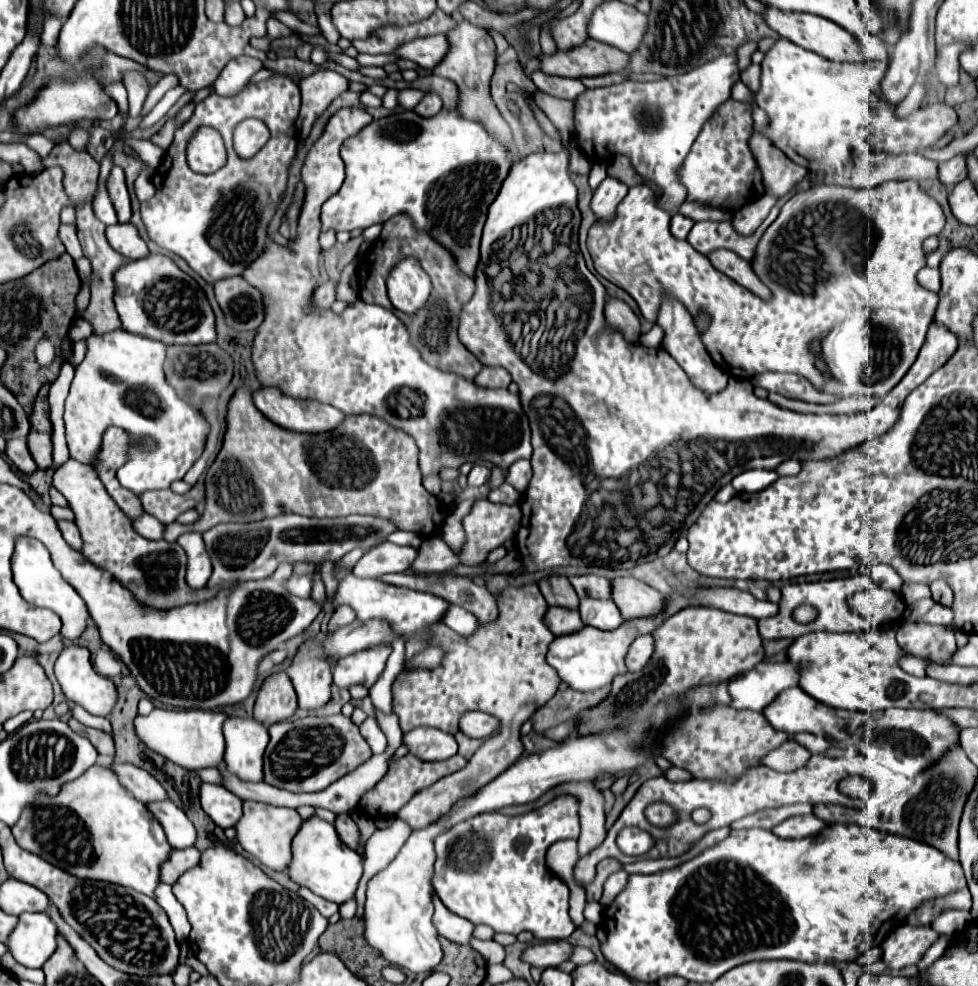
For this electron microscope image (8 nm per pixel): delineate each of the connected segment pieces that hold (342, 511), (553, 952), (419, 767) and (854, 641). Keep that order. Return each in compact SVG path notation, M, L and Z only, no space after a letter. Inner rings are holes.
M238 389L228 405L228 431L224 435L222 449L216 461L204 475L206 483L206 521L218 523L248 523L274 517L278 513L298 513L304 517L346 517L346 515L372 515L388 519L392 525L404 531L420 533L424 539L438 535L448 509L444 503L428 493L420 481L418 447L414 439L376 415L348 415L346 423L338 431L326 435L298 435L270 423L252 403L248 389ZM354 481L364 481L362 487L354 487Z
M542 941L542 943L530 945L522 953L522 959L534 967L548 969L568 961L572 957L572 951L574 951L574 945L568 941Z
M404 755L400 757L398 761L392 761L390 759L390 767L388 767L388 773L378 781L378 785L371 789L360 800L360 810L364 813L368 813L370 817L378 817L378 815L396 815L396 811L400 807L404 807L408 803L408 799L422 791L422 787L430 787L432 783L436 783L438 779L442 779L444 775L450 775L458 769L462 769L466 765L466 759L462 755L452 755L450 759L446 761L438 761L438 763L428 763L428 761L422 761L414 755Z
M894 625L864 633L806 633L788 647L788 659L810 659L810 663L814 663L814 667L802 675L800 687L816 701L836 709L876 713L890 707L960 707L960 685L942 683L930 677L912 677L896 665L896 659L890 659L890 641L896 641L894 635Z

